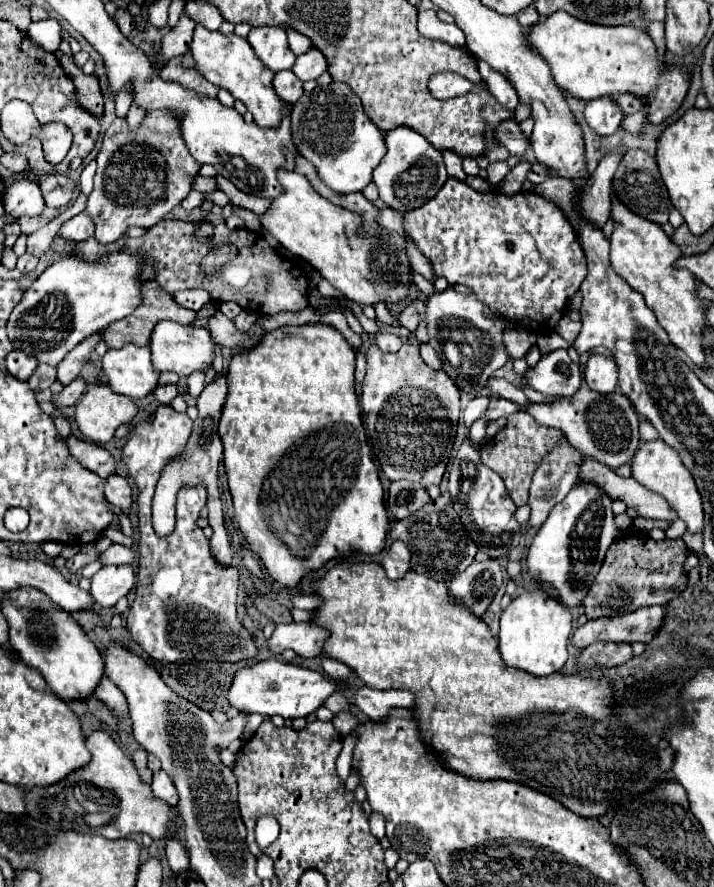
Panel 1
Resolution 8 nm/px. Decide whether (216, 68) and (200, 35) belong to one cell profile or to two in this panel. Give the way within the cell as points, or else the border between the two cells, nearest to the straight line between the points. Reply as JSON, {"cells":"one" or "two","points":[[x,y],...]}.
{"cells":"one","points":[[208,61],[198,44]]}

